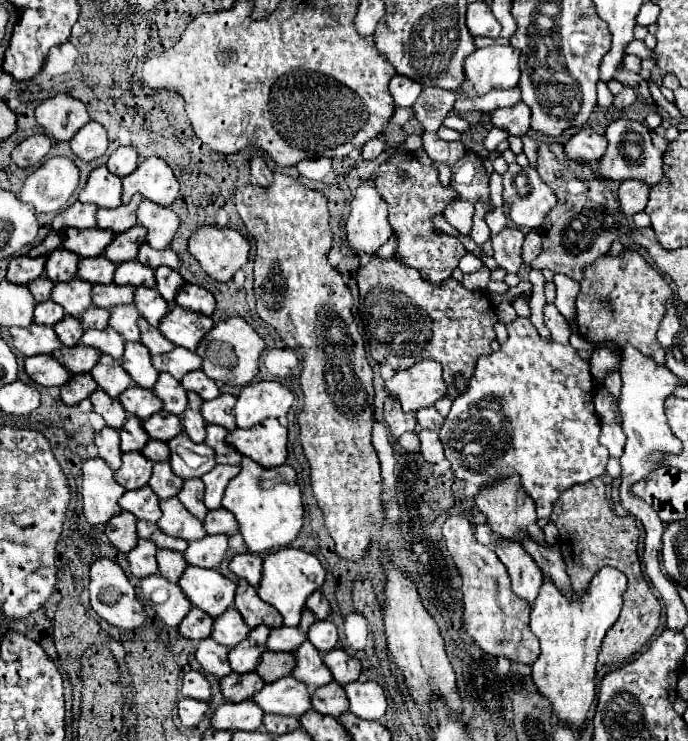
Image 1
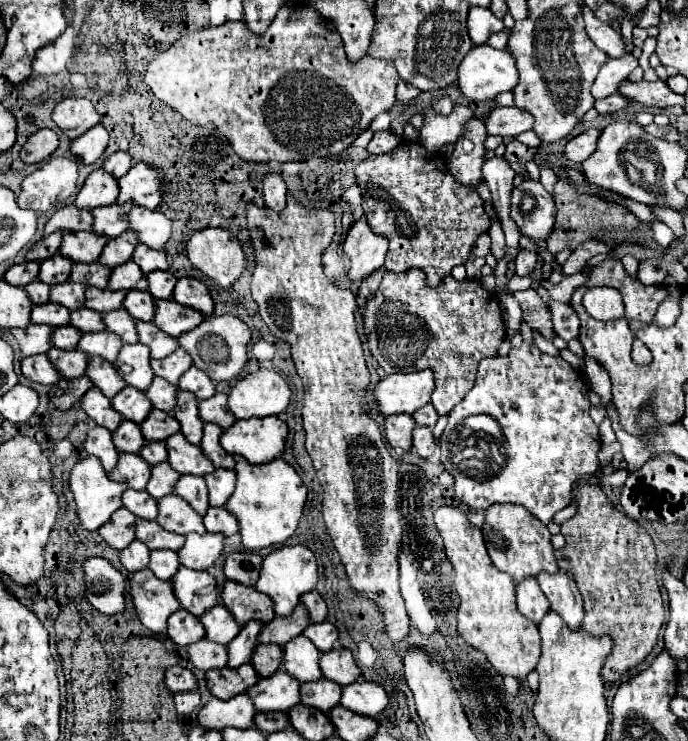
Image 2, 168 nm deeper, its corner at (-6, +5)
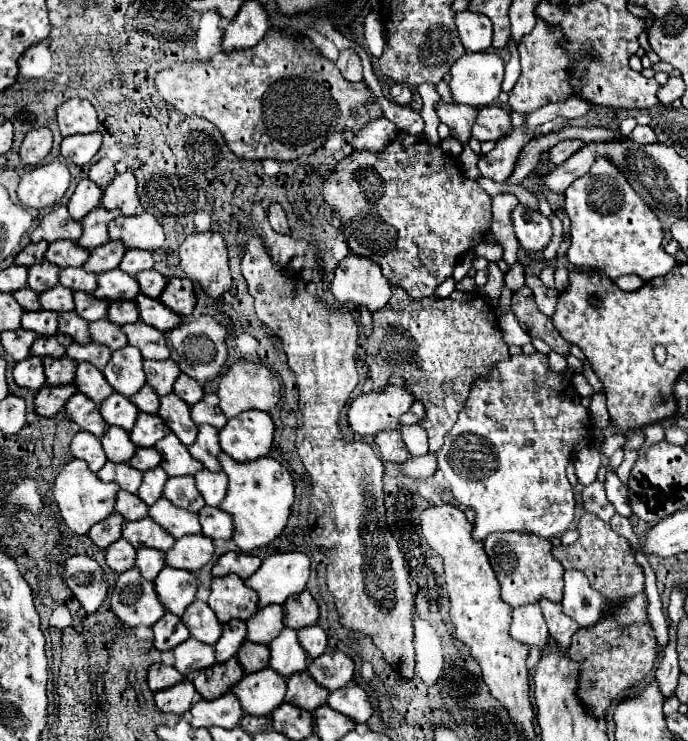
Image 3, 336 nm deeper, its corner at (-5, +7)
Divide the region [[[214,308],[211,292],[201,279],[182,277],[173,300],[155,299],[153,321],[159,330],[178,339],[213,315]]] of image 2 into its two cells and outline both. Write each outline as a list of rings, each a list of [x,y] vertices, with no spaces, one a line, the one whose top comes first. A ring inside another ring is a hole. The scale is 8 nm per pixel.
[[[182,277],[176,282],[173,300],[208,317],[214,313],[214,300],[207,285],[198,278]]]
[[[155,299],[154,325],[174,338],[181,338],[182,334],[194,330],[196,326],[200,326],[204,322],[204,319],[205,316],[198,313],[197,310],[178,305],[174,300]]]

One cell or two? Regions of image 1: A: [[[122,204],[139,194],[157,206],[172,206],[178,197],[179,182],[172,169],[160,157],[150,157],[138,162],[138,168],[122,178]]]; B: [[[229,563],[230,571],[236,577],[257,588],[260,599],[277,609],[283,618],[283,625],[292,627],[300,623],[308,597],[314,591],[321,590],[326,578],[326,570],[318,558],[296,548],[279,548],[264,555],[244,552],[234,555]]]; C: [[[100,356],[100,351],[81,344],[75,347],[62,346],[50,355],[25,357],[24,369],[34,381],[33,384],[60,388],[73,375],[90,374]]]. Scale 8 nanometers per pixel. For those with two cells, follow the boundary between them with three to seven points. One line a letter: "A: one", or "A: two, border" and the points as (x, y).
A: one
B: two, border (262, 555), (260, 571), (258, 587)
C: two, border (52, 354), (52, 357), (71, 375)

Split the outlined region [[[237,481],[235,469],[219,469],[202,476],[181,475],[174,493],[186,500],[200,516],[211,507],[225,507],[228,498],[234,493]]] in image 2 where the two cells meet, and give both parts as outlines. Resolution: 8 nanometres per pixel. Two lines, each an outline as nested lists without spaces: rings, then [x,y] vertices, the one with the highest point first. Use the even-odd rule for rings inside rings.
[[[219,469],[203,476],[208,489],[208,499],[211,507],[225,507],[228,498],[234,493],[237,474],[235,469]]]
[[[181,475],[174,486],[174,493],[186,500],[200,516],[204,517],[208,508],[211,508],[206,481],[202,476]]]

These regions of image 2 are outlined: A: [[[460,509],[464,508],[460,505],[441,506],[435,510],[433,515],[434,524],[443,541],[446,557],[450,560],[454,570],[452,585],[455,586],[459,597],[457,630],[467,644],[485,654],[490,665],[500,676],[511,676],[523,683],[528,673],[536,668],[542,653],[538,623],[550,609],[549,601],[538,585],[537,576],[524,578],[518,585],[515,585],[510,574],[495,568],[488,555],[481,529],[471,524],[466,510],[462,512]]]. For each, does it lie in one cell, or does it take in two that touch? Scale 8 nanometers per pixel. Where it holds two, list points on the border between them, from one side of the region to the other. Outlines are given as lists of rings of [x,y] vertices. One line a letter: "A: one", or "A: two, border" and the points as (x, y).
A: two, border (516, 585), (516, 608), (537, 625)

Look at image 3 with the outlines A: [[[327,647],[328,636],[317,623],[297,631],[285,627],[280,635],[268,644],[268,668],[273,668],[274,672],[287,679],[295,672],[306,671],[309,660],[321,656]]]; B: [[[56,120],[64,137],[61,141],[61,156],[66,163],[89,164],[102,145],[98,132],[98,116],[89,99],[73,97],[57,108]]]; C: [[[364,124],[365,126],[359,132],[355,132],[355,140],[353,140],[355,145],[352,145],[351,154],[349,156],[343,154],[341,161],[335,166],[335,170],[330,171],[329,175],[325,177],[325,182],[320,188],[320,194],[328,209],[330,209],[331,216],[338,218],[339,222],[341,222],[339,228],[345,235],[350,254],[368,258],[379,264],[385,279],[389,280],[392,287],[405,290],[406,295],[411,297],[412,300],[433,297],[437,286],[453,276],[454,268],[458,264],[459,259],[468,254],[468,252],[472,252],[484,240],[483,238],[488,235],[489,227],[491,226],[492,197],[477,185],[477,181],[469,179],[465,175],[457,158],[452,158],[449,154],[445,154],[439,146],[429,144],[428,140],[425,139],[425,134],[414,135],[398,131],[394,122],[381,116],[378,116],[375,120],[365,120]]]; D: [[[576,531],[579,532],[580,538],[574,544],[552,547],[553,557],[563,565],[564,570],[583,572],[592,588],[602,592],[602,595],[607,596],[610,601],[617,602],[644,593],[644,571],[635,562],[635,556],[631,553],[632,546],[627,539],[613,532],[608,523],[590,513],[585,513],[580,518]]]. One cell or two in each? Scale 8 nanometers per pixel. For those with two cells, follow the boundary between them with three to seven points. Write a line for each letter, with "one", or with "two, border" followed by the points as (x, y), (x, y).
A: two, border (296, 631), (298, 643), (309, 659)
B: two, border (97, 131), (75, 133), (64, 137)
C: two, border (398, 131), (392, 141), (380, 151), (353, 149)
D: one

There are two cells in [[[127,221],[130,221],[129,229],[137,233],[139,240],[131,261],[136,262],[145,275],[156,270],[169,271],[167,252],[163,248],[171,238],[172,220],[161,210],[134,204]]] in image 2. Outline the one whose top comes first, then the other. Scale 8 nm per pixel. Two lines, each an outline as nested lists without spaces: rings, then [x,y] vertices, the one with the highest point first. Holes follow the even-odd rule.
[[[133,205],[127,221],[129,229],[138,235],[139,243],[154,250],[162,250],[168,238],[171,238],[173,223],[163,211],[147,209],[146,206]]]
[[[143,243],[136,246],[131,261],[136,262],[145,275],[156,270],[169,271],[170,266],[166,250],[154,250]]]

